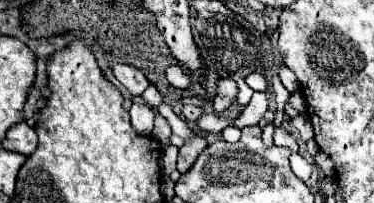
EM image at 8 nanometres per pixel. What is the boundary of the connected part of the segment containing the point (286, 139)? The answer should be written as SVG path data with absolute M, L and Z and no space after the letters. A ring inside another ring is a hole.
M276 127L274 130L274 144L276 146L286 146L290 148L292 152L298 150L298 144L296 144L296 138L292 134L288 134L284 128Z

